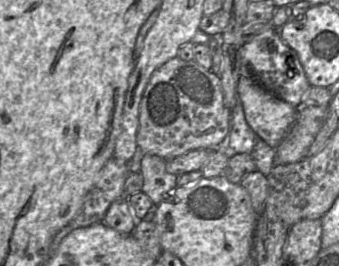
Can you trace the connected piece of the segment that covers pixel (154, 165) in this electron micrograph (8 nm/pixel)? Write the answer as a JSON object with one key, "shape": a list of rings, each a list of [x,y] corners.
{"shape":[[[139,155],[139,172],[143,176],[141,192],[144,192],[155,206],[178,186],[177,176],[167,171],[165,160],[158,156]]]}

